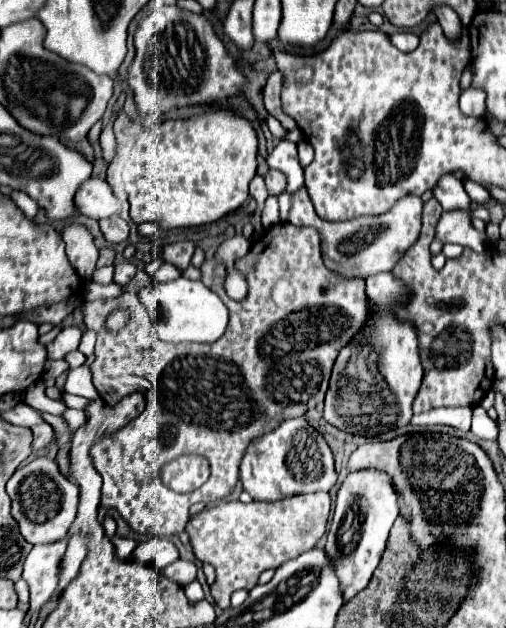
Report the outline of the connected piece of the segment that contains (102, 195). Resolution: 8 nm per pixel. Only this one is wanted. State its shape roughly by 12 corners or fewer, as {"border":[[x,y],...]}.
{"border":[[90,177],[74,203],[92,219],[120,211],[110,185]]}

